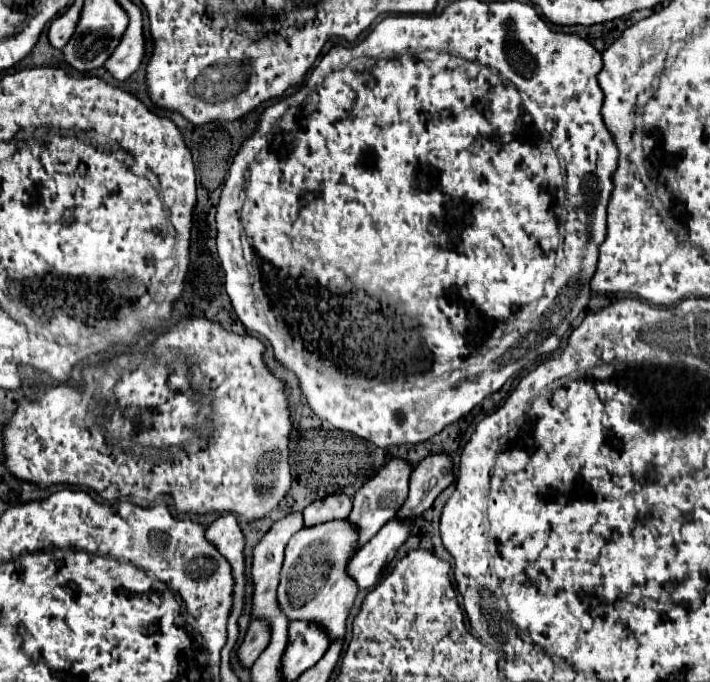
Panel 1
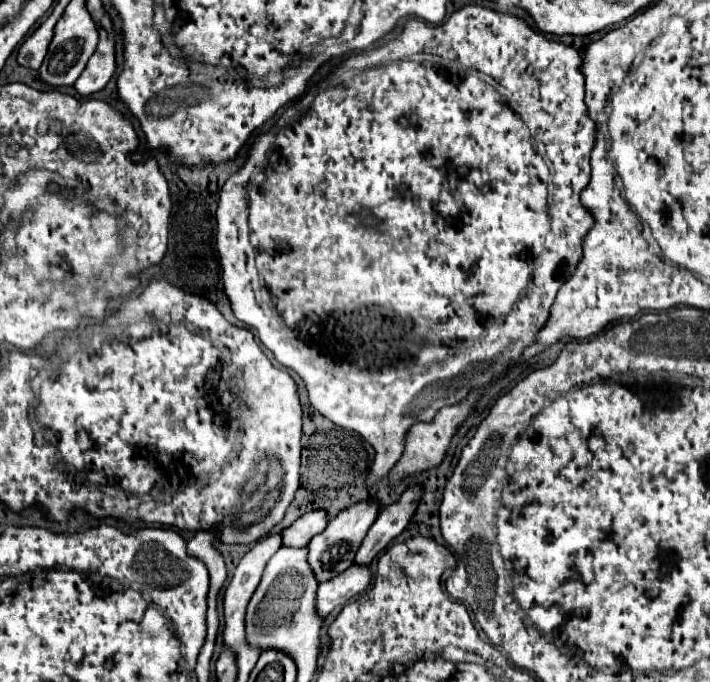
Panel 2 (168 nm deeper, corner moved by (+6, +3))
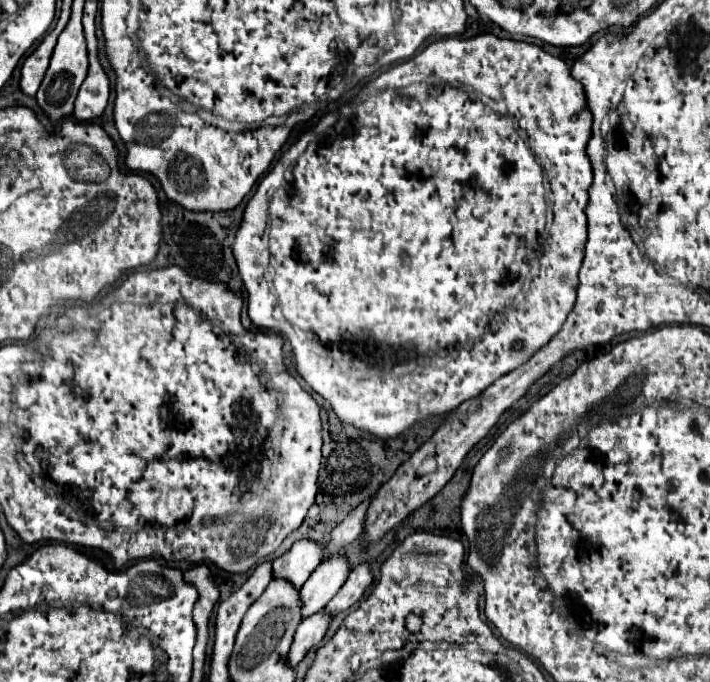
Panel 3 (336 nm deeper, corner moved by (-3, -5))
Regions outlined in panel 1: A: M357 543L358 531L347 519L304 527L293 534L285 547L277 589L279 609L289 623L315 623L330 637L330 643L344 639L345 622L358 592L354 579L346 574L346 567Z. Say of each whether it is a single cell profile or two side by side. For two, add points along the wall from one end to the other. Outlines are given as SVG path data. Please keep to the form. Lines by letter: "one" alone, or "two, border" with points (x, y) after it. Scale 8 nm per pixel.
A: one

